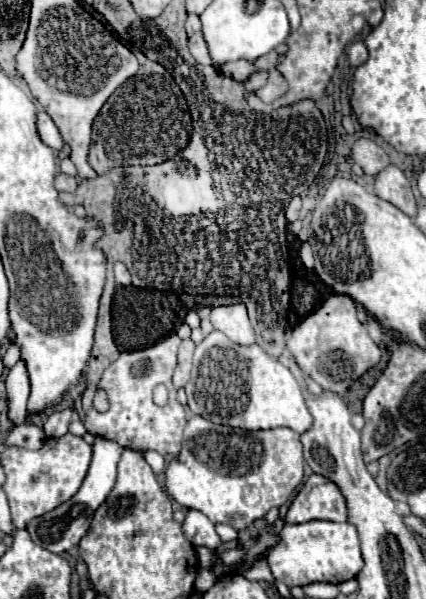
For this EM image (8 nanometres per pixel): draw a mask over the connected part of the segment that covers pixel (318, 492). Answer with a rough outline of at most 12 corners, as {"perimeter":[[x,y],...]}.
{"perimeter":[[310,475],[284,523],[346,521],[338,487]]}

